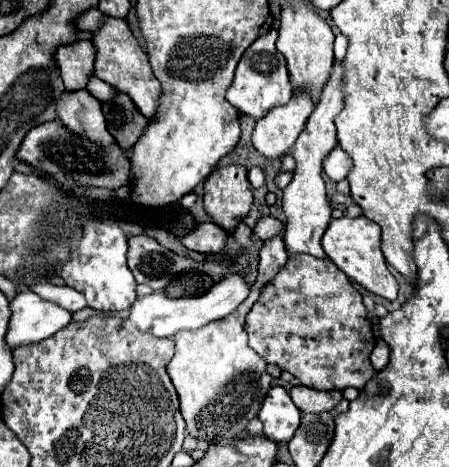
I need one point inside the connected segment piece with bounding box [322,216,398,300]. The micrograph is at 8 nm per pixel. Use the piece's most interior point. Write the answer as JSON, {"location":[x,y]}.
{"location":[353,244]}

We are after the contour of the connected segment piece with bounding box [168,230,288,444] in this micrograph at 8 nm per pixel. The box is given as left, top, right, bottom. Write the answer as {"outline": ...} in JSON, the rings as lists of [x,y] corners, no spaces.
{"outline":[[[284,230],[264,242],[260,250],[258,278],[250,288],[248,298],[232,312],[228,318],[210,322],[198,330],[184,330],[174,336],[176,354],[168,364],[168,374],[180,398],[180,412],[186,420],[186,430],[190,436],[206,442],[232,442],[238,438],[248,422],[258,414],[264,396],[270,390],[270,376],[266,374],[266,362],[254,354],[248,346],[248,336],[244,332],[244,320],[252,304],[256,302],[260,288],[270,282],[276,272],[286,264],[284,250]]]}

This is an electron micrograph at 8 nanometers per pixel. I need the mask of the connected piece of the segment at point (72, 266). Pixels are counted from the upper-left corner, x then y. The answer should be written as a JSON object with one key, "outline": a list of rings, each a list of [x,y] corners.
{"outline":[[[90,220],[84,226],[78,250],[70,254],[68,262],[56,266],[56,274],[66,282],[66,286],[82,292],[90,308],[102,312],[122,312],[136,300],[136,280],[126,266],[126,252],[128,236],[114,220]]]}

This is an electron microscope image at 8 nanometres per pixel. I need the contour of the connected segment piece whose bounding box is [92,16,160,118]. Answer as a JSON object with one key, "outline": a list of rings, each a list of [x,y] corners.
{"outline":[[[106,16],[102,26],[92,32],[92,42],[96,46],[96,62],[94,62],[94,76],[114,86],[118,92],[124,92],[132,98],[136,108],[146,116],[156,116],[156,102],[160,94],[160,82],[152,74],[152,68],[148,64],[148,56],[142,52],[138,40],[130,32],[128,24],[120,18]]]}

